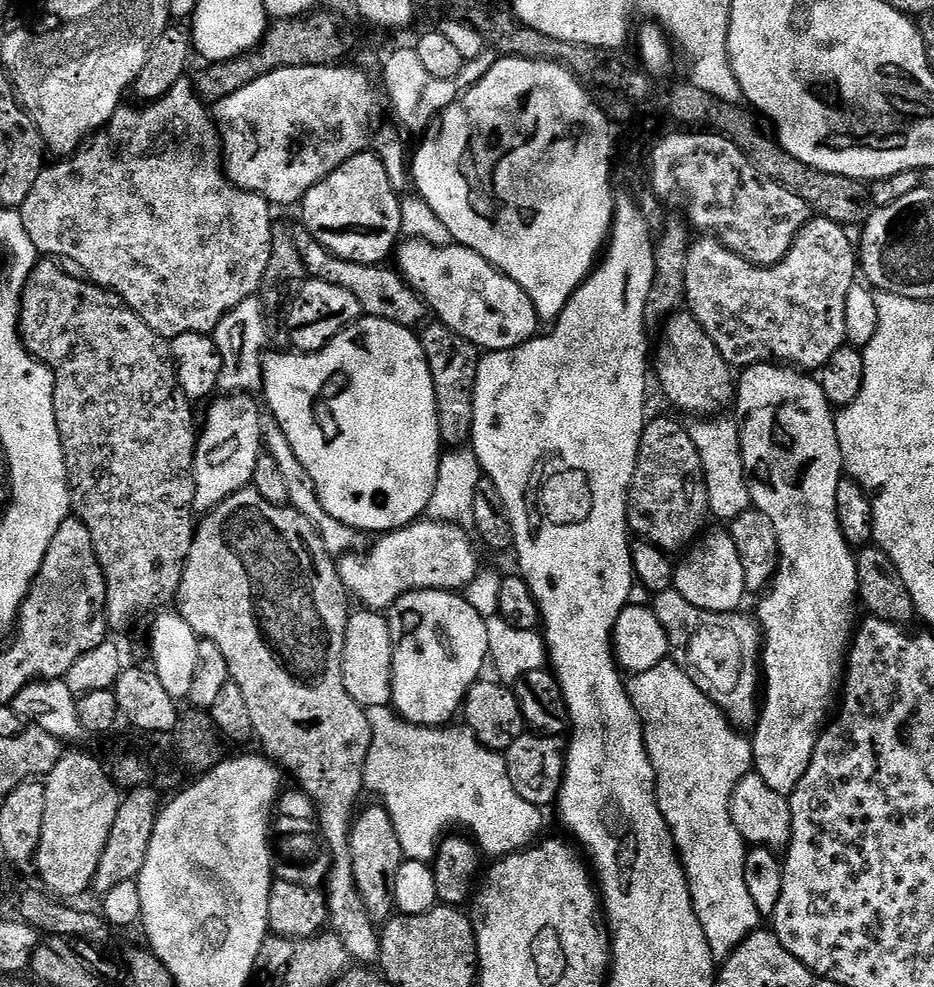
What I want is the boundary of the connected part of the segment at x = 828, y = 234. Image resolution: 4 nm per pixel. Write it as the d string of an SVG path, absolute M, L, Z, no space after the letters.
M819 218L809 219L807 226L798 234L794 246L790 246L786 258L782 258L782 262L778 262L769 268L746 262L746 258L734 254L734 250L730 250L715 238L700 238L704 240L696 238L691 241L685 272L684 298L686 308L687 311L692 313L694 318L698 318L702 330L706 330L706 334L710 334L710 342L714 342L714 346L718 346L718 354L722 354L722 358L726 358L729 368L743 370L755 364L779 362L785 366L795 366L800 370L819 370L822 366L826 366L826 362L830 362L830 358L834 355L834 350L845 347L846 294L850 294L853 284L857 283L858 280L858 252L854 247L853 237L851 240L844 232L847 231L841 225L829 220L821 220Z

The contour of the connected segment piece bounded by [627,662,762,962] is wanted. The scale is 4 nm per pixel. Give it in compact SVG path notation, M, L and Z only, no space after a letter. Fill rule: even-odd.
M665 662L654 666L654 670L633 675L627 685L630 698L644 723L644 741L656 771L658 806L676 840L676 851L680 854L680 863L684 865L694 914L698 914L698 922L702 922L712 957L717 962L723 962L762 923L758 906L754 906L750 890L746 887L749 849L732 817L732 798L736 789L754 768L752 741L740 737L743 735L728 721L720 707L705 692L698 690L688 673L675 662Z

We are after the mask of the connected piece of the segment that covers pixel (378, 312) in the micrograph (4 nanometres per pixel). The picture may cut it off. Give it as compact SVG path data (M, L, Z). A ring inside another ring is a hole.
M303 230L297 231L295 237L298 250L304 259L305 273L309 277L321 280L322 282L334 282L334 286L343 286L345 290L350 290L350 294L354 294L354 298L358 298L363 315L382 318L386 322L394 322L411 329L415 329L417 327L416 324L421 323L420 325L423 325L425 323L424 312L426 316L426 305L424 300L404 281L404 277L400 275L395 267L350 262L346 258L338 258L333 252L326 250L326 246L322 246L322 242L318 242L309 232Z

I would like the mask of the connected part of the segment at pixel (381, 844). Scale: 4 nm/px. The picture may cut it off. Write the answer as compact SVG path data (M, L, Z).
M383 806L375 807L366 809L361 816L359 813L352 825L352 869L366 910L370 910L373 920L384 922L396 912L394 878L398 878L398 870L406 857L390 814Z

